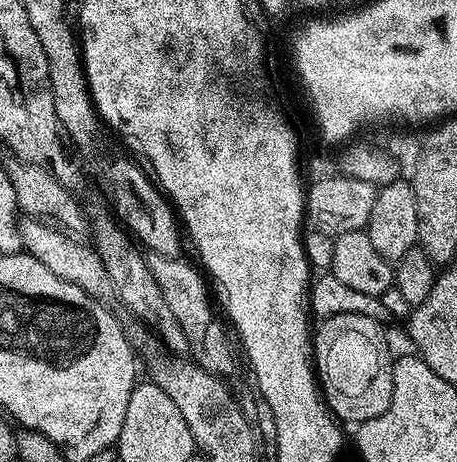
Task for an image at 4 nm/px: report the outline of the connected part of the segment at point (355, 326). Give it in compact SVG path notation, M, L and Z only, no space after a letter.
M340 314L324 319L320 325L311 342L311 354L325 405L342 423L360 424L383 416L393 395L395 358L389 355L382 323L358 314Z

